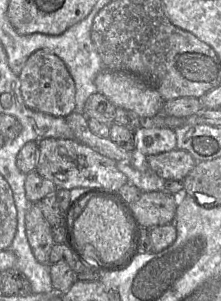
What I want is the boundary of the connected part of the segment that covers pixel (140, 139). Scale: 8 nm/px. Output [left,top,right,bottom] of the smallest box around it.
[133,128,177,157]

